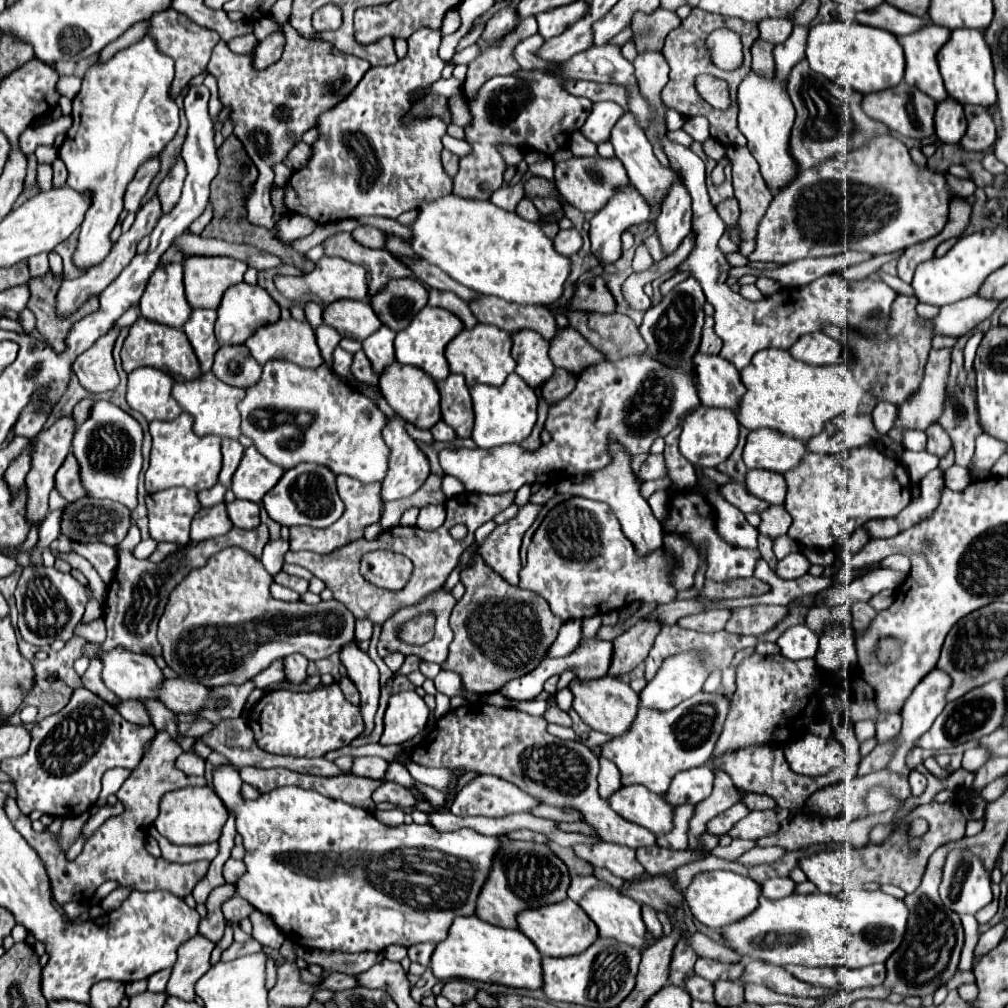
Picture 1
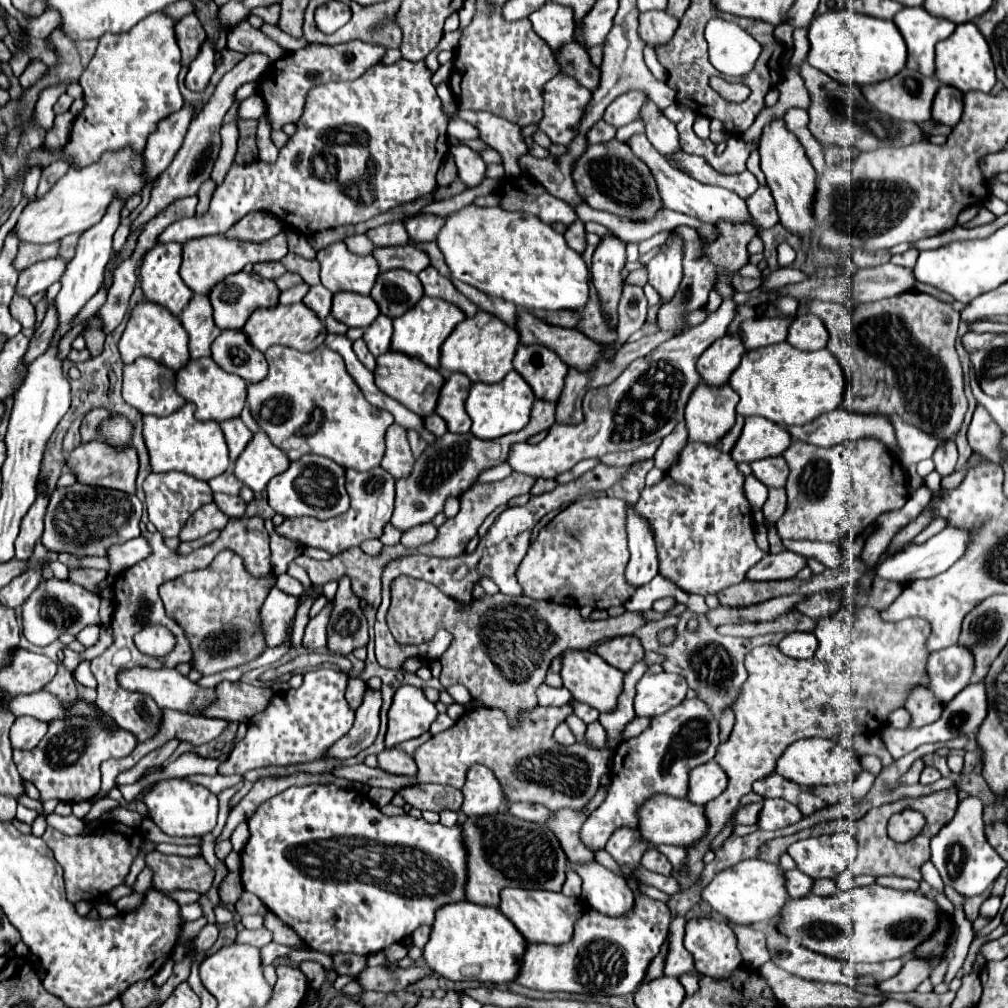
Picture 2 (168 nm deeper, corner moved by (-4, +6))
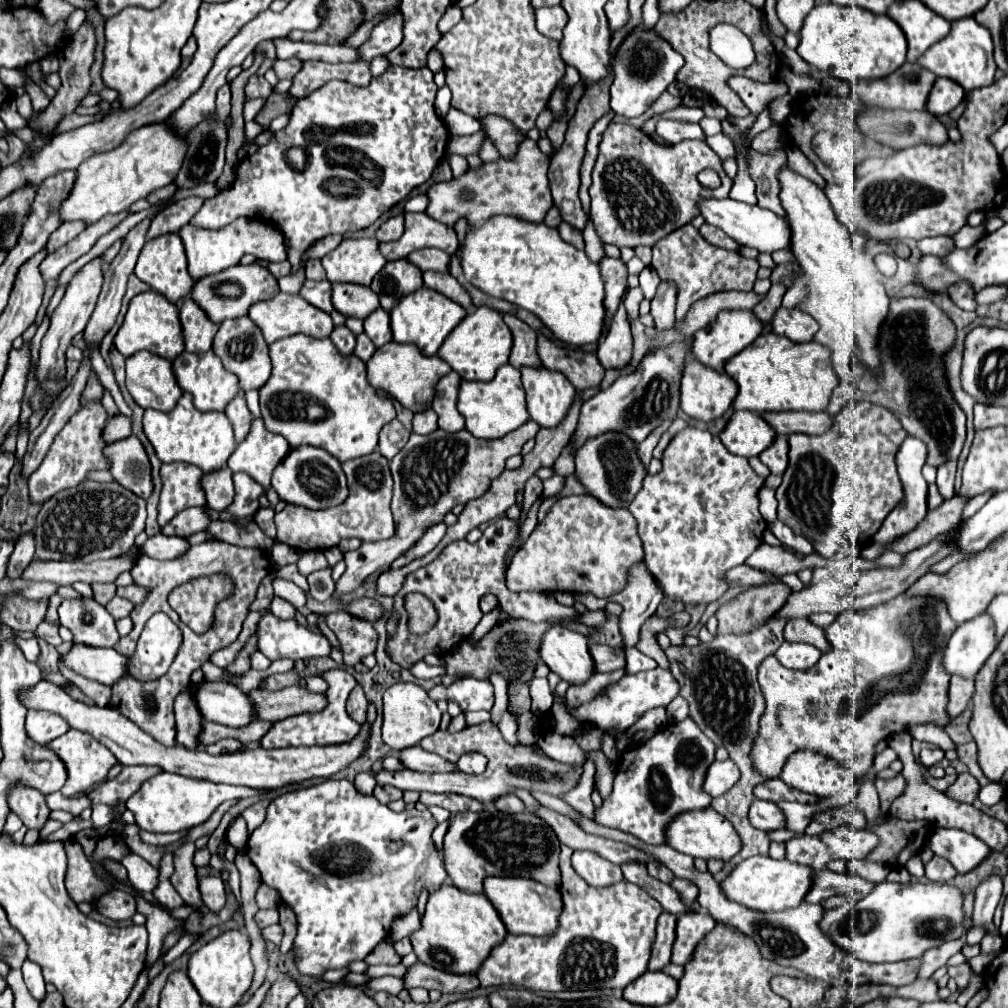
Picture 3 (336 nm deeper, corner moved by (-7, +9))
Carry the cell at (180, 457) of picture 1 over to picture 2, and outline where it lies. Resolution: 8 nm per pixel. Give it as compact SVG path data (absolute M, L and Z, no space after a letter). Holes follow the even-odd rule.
M185 403L179 411L157 417L149 415L143 417L143 437L151 457L153 473L167 473L167 471L183 471L201 481L209 481L221 475L229 465L227 443L223 439L223 431L213 421L197 421L193 403Z

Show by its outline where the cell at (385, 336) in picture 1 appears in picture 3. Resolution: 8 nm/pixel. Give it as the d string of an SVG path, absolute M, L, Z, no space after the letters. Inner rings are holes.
M384 308L374 310L374 312L364 320L364 332L366 332L366 336L374 342L376 348L388 344L388 342L392 340L388 312L386 312Z

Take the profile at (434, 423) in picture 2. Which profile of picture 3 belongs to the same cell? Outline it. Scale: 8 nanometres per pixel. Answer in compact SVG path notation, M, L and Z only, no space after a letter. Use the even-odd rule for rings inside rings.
M432 408L414 414L414 418L412 418L414 434L430 434L434 430L436 430L436 412L432 412Z

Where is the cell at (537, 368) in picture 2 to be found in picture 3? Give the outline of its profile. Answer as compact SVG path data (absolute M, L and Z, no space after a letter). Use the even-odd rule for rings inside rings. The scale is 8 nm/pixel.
M520 368L522 384L526 390L526 410L530 418L542 428L558 426L576 396L576 390L548 368Z

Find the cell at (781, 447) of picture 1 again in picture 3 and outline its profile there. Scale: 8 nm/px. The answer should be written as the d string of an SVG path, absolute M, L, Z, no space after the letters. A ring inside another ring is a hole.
M736 410L726 428L720 432L720 440L724 442L724 446L738 456L750 458L750 456L758 456L764 448L768 448L768 444L774 440L774 432L772 428L768 428L768 424L756 414L756 412L748 412L748 410Z

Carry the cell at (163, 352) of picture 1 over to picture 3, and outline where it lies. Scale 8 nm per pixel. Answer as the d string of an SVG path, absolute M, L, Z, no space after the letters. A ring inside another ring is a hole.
M148 290L148 292L136 294L130 300L128 312L124 316L124 324L120 326L120 330L114 338L114 346L126 358L140 352L140 350L148 350L148 352L154 352L166 360L174 360L178 354L184 352L184 340L182 340L182 328L180 328L176 304L168 302L158 292Z

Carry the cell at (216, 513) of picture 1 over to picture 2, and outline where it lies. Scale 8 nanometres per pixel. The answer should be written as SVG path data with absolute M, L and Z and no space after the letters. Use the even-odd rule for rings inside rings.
M207 503L191 515L191 519L189 519L189 523L185 523L179 539L193 541L193 539L205 537L211 531L221 531L227 521L229 521L229 517L225 513L221 513L215 503Z

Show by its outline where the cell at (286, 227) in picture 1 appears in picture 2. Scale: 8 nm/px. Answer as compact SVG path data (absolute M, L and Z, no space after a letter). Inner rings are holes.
M283 229L279 235L263 241L263 243L245 243L237 239L225 239L223 235L215 237L199 237L189 239L183 243L183 263L181 263L181 277L189 285L193 293L209 295L209 291L221 283L227 275L239 273L247 263L261 263L261 261L279 261L287 253L287 235L289 229Z

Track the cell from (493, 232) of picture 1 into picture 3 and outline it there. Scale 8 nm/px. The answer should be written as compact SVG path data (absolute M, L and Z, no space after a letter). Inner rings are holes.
M494 216L484 226L468 230L460 262L470 284L532 312L562 344L580 348L600 340L606 318L600 268L582 250L564 242L556 228Z

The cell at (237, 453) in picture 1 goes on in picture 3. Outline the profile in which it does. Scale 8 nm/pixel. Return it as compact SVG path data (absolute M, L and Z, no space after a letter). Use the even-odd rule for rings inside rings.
M240 390L236 394L236 398L226 406L226 416L228 420L232 422L234 426L234 436L236 436L236 442L244 440L248 430L250 430L250 424L252 424L252 414L246 406L246 400L244 400L244 390Z

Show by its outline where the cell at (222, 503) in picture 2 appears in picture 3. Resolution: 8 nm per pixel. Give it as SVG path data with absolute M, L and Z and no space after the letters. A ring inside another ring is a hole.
M222 466L218 470L206 472L200 480L202 490L206 494L206 506L212 510L222 512L228 504L232 504L234 484L232 484L232 470Z

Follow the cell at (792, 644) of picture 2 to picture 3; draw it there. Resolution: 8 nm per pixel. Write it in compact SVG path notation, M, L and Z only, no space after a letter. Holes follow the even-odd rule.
M784 642L776 652L774 652L776 660L788 668L788 670L808 670L812 668L818 658L822 656L816 648L808 646L808 644L792 644L792 642Z

